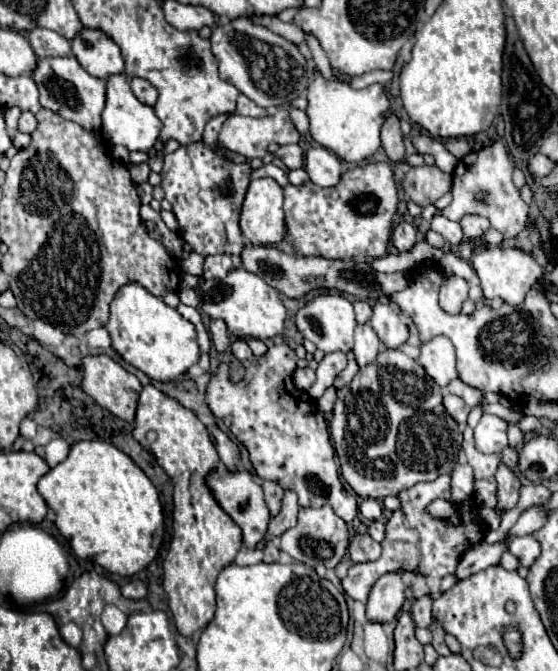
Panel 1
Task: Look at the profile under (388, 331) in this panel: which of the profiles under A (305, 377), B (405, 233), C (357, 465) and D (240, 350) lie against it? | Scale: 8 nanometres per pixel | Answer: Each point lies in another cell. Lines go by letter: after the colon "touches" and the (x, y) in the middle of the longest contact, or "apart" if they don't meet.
A: apart
B: apart
C: touches (390, 348)
D: apart

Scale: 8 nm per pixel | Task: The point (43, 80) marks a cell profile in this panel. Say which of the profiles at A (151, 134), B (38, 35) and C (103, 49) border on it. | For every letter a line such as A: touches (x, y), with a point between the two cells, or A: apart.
A: touches (104, 106)
B: touches (54, 56)
C: touches (86, 69)

